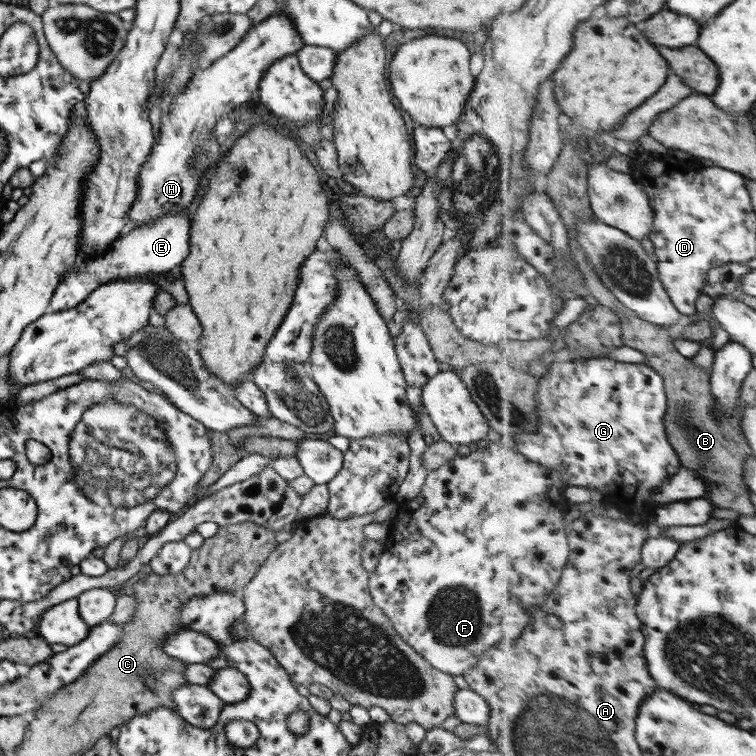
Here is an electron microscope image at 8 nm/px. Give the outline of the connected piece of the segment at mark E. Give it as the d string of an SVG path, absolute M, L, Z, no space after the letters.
M186 212L180 214L165 214L151 224L134 226L129 231L119 234L119 238L111 244L109 250L95 258L79 258L78 270L66 273L62 282L55 286L49 299L47 312L69 310L83 302L89 293L99 285L111 281L129 280L143 274L167 273L179 266L187 256L187 234L189 234L189 219Z

